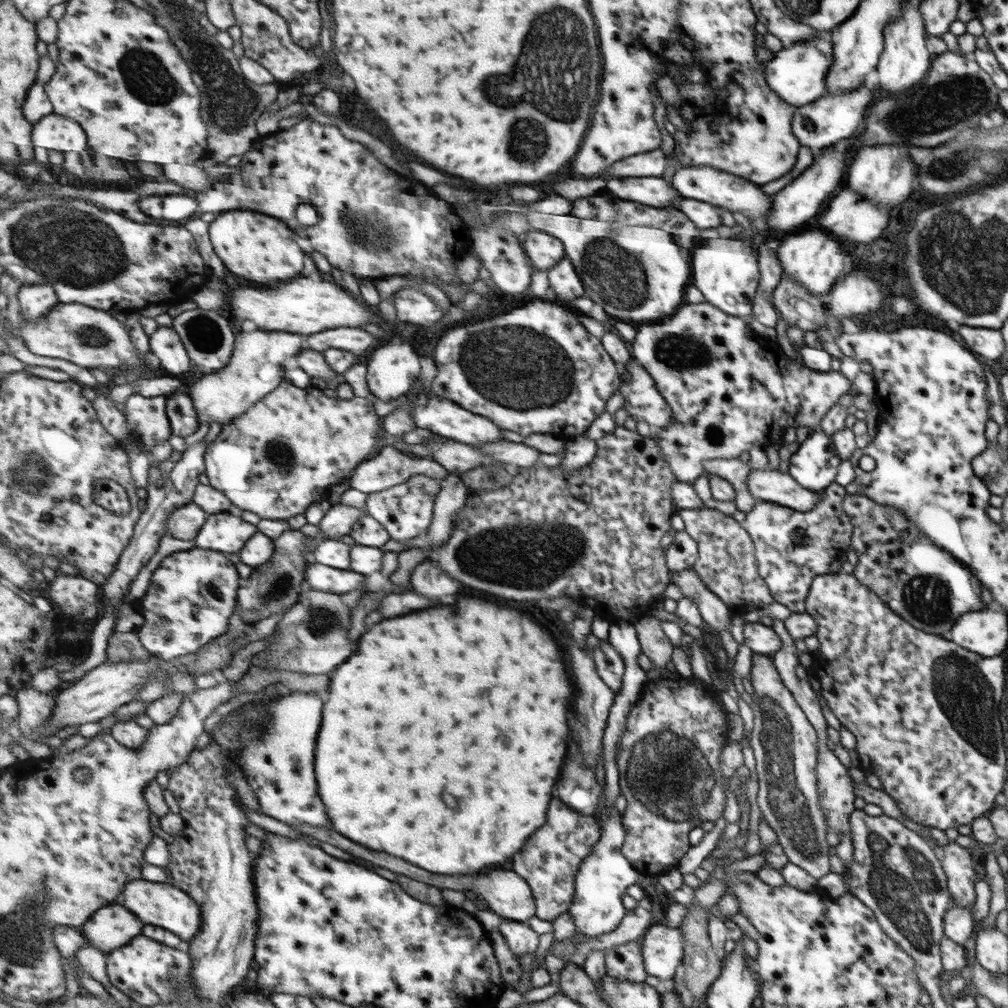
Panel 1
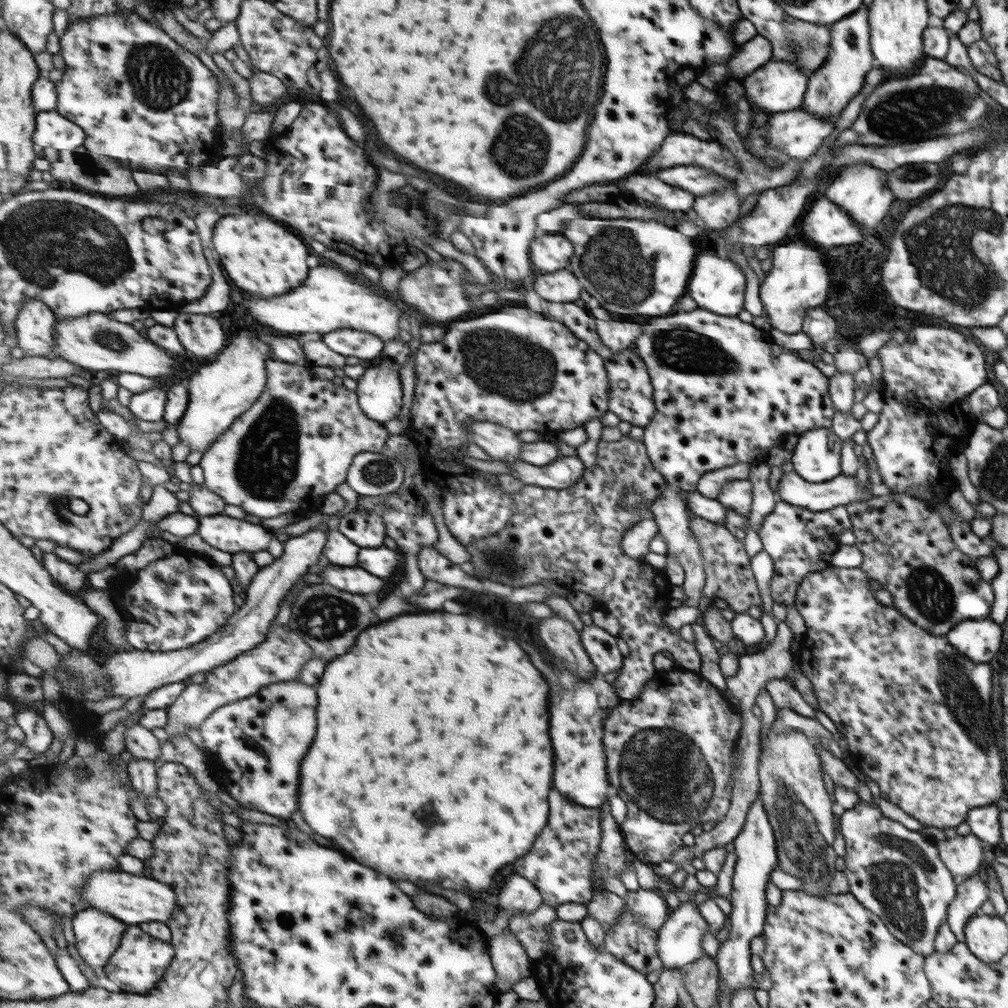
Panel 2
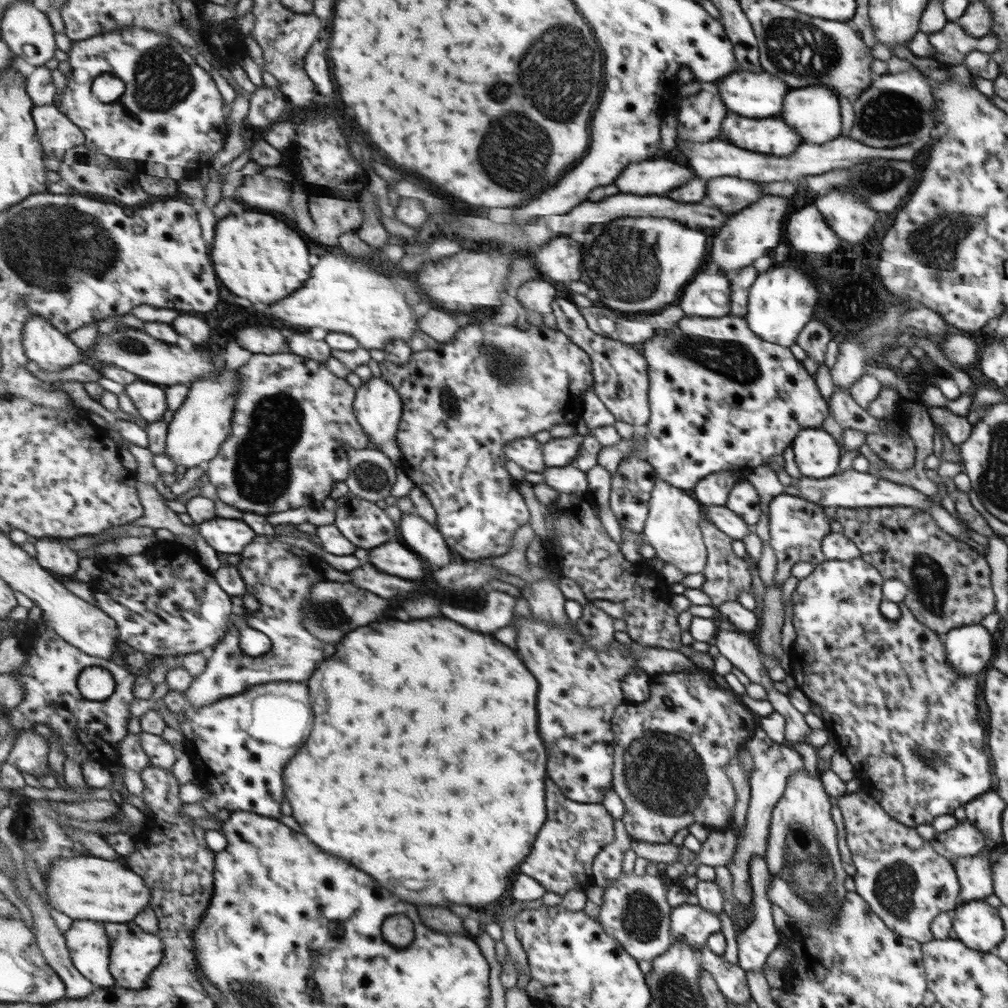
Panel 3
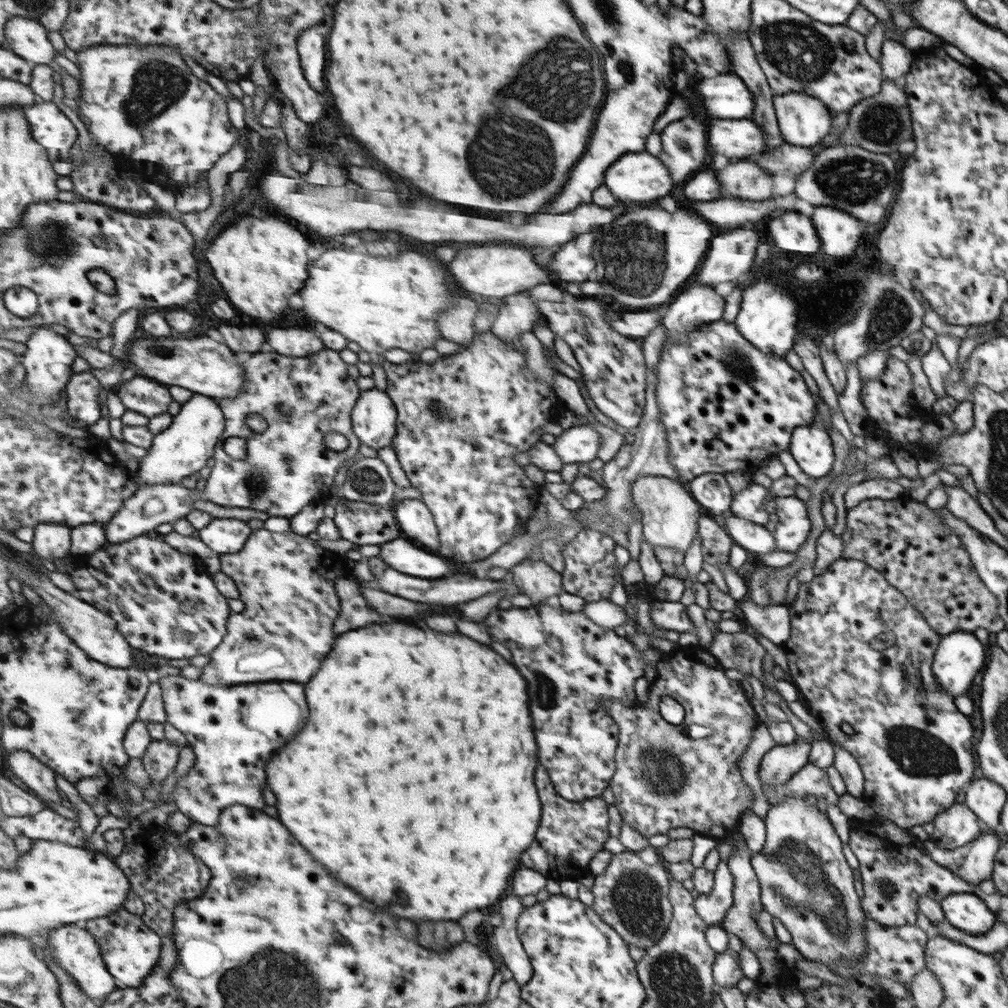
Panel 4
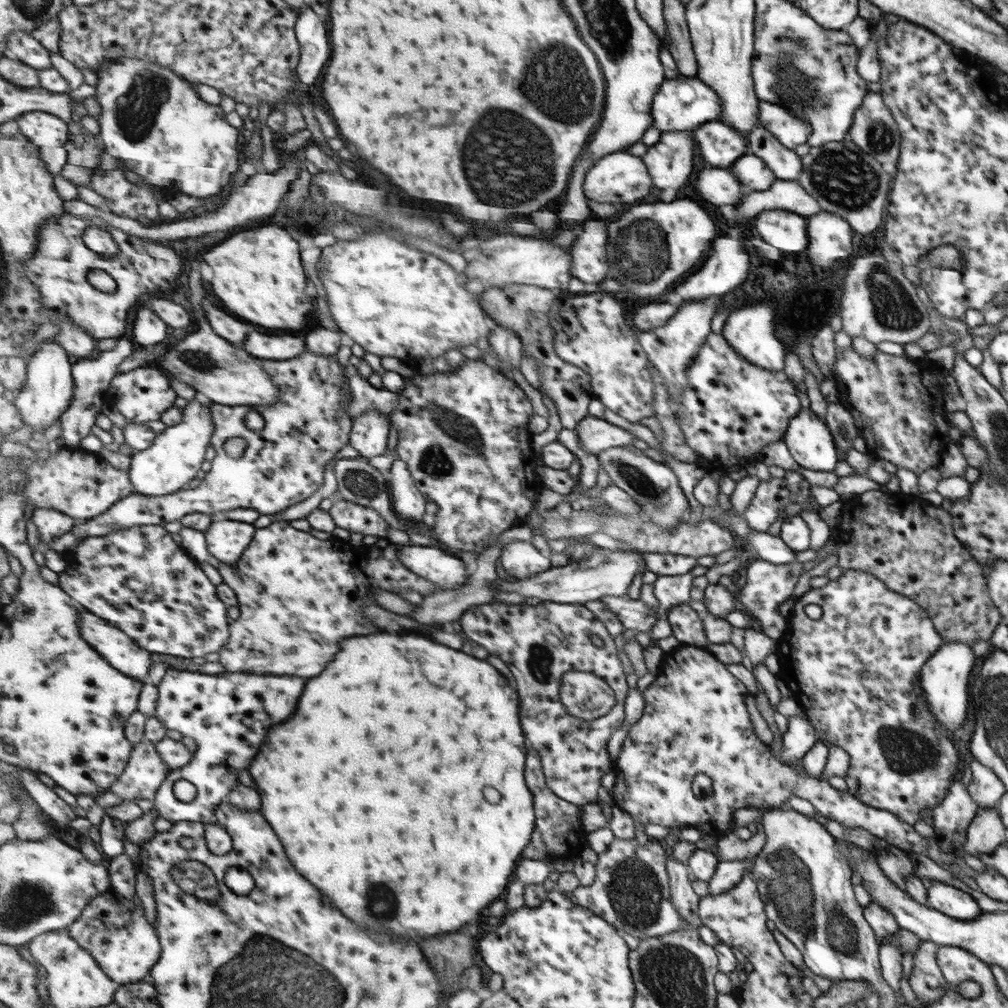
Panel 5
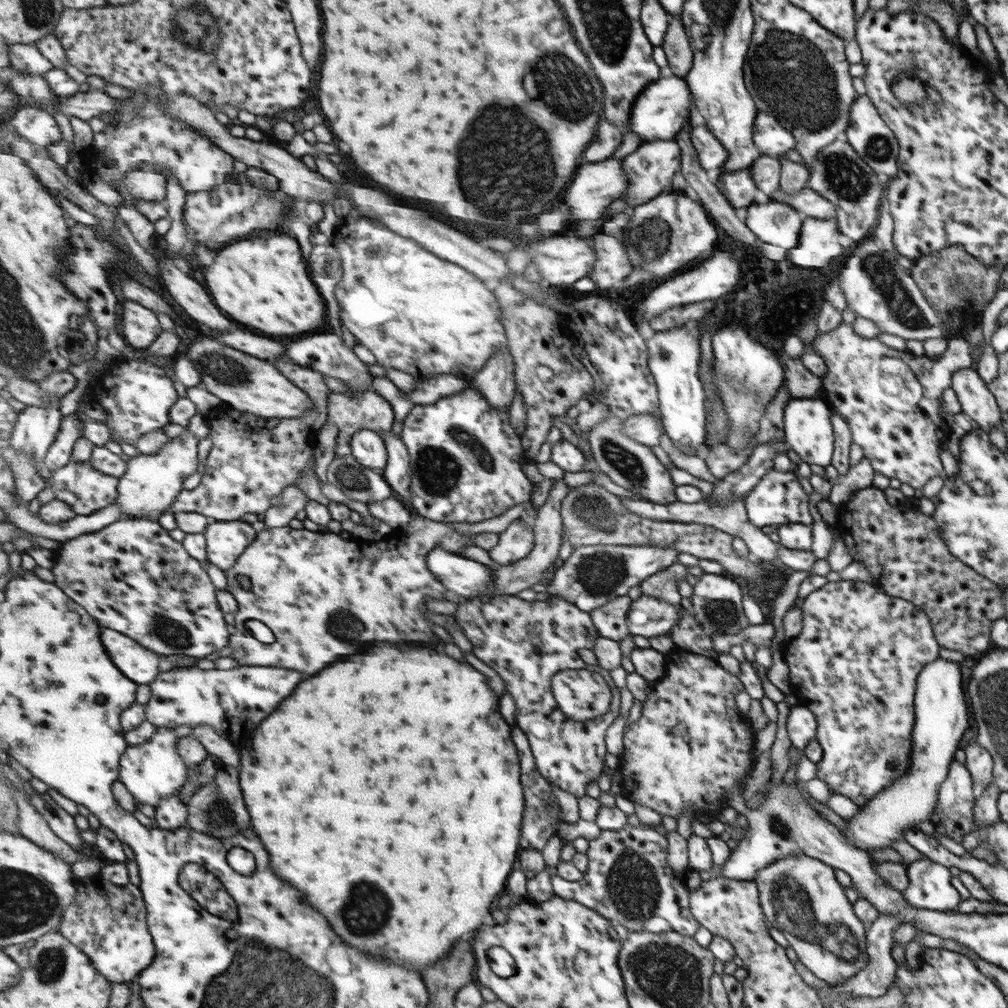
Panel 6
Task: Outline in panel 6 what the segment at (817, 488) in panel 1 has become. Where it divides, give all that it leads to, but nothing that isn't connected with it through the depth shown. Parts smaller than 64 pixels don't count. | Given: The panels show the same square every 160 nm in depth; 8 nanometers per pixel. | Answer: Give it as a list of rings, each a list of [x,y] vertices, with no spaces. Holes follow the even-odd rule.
[[[821,397],[790,398],[783,407],[783,440],[799,458],[815,466],[829,466],[832,457],[833,433],[830,423],[831,408]]]

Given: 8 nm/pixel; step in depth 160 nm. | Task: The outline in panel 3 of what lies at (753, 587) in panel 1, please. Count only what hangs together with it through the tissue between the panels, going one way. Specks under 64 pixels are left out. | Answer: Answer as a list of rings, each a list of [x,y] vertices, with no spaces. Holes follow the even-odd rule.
[[[707,519],[701,520],[699,527],[704,535],[704,544],[707,549],[707,564],[705,564],[701,575],[703,584],[701,584],[700,590],[710,598],[711,606],[717,608],[722,602],[736,600],[737,593],[749,593],[749,585],[751,585],[752,578],[743,559],[737,558],[733,554],[731,550],[732,539],[723,534]]]

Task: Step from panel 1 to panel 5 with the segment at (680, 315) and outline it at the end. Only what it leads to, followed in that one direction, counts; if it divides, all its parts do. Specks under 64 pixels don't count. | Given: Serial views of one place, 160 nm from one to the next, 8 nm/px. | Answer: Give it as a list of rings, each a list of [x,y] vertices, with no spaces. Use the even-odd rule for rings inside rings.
[[[721,333],[709,335],[704,340],[703,346],[697,350],[697,356],[693,356],[691,364],[684,368],[688,383],[682,388],[682,393],[676,396],[680,404],[678,427],[684,434],[685,444],[688,444],[699,458],[709,462],[717,460],[719,466],[731,466],[731,464],[735,466],[735,460],[739,462],[751,458],[751,454],[757,454],[759,448],[764,448],[770,442],[782,440],[790,419],[799,412],[799,398],[795,396],[793,383],[783,369],[770,371],[749,364],[733,351]]]

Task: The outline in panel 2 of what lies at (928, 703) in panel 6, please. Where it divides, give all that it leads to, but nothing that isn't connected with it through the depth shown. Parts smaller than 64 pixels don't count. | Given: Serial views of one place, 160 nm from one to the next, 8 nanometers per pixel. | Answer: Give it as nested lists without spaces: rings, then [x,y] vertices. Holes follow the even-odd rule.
[[[965,620],[947,633],[948,643],[969,660],[989,662],[999,650],[1001,628],[993,620]]]

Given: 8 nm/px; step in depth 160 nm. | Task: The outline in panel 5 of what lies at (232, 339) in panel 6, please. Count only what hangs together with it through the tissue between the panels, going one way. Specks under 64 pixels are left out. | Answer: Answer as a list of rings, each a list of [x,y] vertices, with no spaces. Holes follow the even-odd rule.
[[[253,332],[249,334],[249,340],[244,349],[251,356],[261,360],[291,360],[298,358],[307,351],[305,340],[297,336],[267,336]]]

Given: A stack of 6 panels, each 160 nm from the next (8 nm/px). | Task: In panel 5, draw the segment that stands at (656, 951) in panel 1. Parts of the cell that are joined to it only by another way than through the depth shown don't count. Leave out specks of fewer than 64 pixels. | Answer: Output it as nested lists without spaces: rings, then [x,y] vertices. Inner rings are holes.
[[[753,859],[718,861],[714,873],[707,881],[707,896],[717,897],[718,894],[723,894],[733,888],[740,882],[745,871],[749,873]]]

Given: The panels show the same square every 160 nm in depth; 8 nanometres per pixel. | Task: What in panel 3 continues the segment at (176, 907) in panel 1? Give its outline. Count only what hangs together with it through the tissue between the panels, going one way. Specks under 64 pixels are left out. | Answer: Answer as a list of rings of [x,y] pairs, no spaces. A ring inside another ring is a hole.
[[[91,854],[60,858],[45,877],[47,903],[73,920],[96,920],[102,923],[132,922],[152,906],[152,890],[144,878],[127,864]]]

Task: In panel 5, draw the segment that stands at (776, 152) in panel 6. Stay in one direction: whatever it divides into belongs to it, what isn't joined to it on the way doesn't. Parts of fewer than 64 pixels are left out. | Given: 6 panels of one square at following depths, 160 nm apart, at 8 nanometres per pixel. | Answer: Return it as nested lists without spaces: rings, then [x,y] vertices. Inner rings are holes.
[[[759,102],[758,120],[766,128],[765,132],[773,140],[793,151],[796,146],[805,144],[811,135],[812,126],[799,120],[792,112],[767,102]]]

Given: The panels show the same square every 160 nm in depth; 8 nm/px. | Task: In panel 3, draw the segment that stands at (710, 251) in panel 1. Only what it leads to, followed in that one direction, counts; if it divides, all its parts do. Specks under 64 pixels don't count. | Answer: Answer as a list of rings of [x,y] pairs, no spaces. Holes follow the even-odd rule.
[[[708,268],[707,272],[699,272],[693,276],[693,284],[685,288],[685,296],[681,296],[681,304],[677,304],[683,310],[684,317],[720,317],[729,312],[729,280],[721,274],[717,268]]]

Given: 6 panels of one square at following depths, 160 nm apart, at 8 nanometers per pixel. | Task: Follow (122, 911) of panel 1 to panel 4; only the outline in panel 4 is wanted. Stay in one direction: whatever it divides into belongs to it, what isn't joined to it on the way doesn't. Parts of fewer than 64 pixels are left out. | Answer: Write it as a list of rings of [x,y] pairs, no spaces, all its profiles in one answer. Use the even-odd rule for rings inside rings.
[[[80,924],[65,925],[52,931],[48,947],[54,952],[60,967],[76,978],[78,985],[97,1003],[101,1004],[119,987],[116,977],[109,972],[96,936]]]

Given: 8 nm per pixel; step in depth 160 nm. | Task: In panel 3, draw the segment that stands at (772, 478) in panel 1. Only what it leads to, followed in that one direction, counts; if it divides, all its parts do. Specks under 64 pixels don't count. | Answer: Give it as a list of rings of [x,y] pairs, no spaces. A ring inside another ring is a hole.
[[[851,467],[847,470],[837,473],[833,476],[828,476],[825,479],[812,479],[809,477],[800,476],[796,481],[792,481],[798,496],[811,502],[817,506],[824,508],[869,508],[882,506],[908,506],[917,507],[922,511],[927,511],[936,520],[936,523],[946,533],[949,533],[954,538],[959,538],[961,534],[969,538],[965,529],[957,523],[955,517],[945,511],[945,507],[939,507],[939,504],[932,502],[932,498],[923,495],[919,491],[906,485],[899,485],[885,479],[875,477],[871,473],[857,472]]]

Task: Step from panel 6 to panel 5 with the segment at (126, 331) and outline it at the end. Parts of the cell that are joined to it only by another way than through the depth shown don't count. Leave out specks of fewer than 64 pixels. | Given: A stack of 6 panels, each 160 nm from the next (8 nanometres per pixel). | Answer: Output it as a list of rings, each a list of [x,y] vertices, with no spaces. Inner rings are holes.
[[[147,306],[138,309],[134,324],[133,338],[139,344],[157,345],[166,341],[169,325]]]

